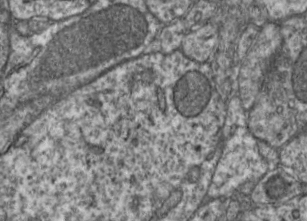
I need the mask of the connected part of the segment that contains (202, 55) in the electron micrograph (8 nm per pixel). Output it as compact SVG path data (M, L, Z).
M210 22L188 31L180 50L198 63L209 62L219 41L219 27Z

